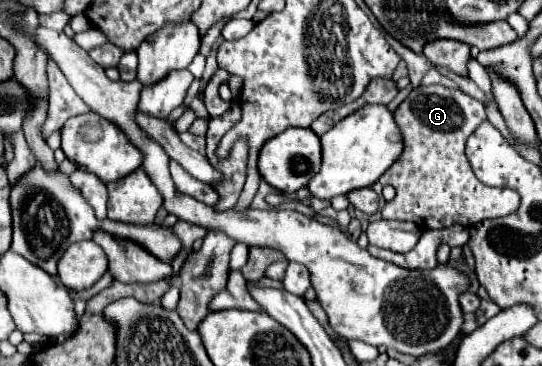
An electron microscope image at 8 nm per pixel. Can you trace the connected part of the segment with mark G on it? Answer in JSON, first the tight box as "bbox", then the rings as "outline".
{"bbox":[379,85,519,229],"outline":[[[443,85],[417,87],[393,113],[403,133],[405,149],[379,179],[381,185],[393,185],[397,195],[381,209],[383,219],[411,221],[423,229],[441,229],[451,225],[473,227],[479,221],[505,217],[519,207],[519,193],[483,185],[465,157],[467,137],[487,121],[483,103]]]}

